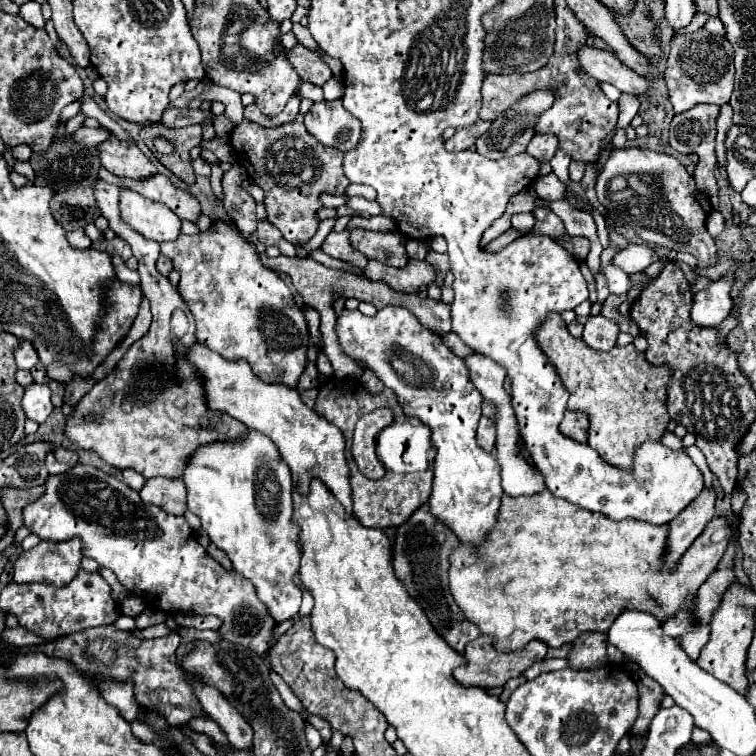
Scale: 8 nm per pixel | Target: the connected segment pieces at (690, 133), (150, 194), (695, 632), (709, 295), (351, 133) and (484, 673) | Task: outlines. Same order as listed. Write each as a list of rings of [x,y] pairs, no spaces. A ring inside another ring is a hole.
[[[695,105],[685,113],[679,113],[673,117],[671,127],[669,127],[669,143],[675,151],[680,154],[697,153],[699,155],[699,165],[695,167],[695,183],[699,191],[707,195],[717,193],[717,181],[713,177],[713,165],[715,165],[715,135],[717,135],[717,117],[719,117],[719,105]]]
[[[151,175],[145,181],[131,181],[131,179],[123,177],[121,183],[127,189],[137,191],[147,199],[153,199],[153,201],[167,205],[181,219],[189,219],[189,221],[195,223],[197,217],[199,217],[199,211],[201,211],[199,201],[193,195],[189,195],[185,189],[175,187],[165,175]]]
[[[695,599],[681,607],[671,619],[663,623],[663,631],[681,641],[681,647],[691,659],[699,657],[701,647],[709,641],[709,627],[695,621]]]
[[[733,271],[727,277],[713,281],[705,291],[699,291],[693,299],[691,321],[699,327],[717,327],[731,311],[733,301],[729,299],[729,289],[733,281]]]
[[[341,99],[315,103],[305,115],[305,127],[321,145],[341,151],[355,149],[361,135],[361,123],[343,109]]]
[[[477,637],[475,641],[471,641],[465,649],[465,659],[467,665],[461,665],[453,671],[455,681],[461,681],[461,685],[477,685],[477,687],[497,687],[497,685],[505,685],[511,677],[519,677],[527,667],[531,667],[533,663],[541,661],[547,653],[547,647],[543,641],[529,641],[523,649],[517,651],[509,651],[509,653],[497,653],[491,647],[491,637]]]

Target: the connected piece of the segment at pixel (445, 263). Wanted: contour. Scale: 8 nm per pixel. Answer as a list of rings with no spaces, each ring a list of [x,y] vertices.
[[[431,251],[429,255],[427,255],[427,261],[433,265],[433,267],[437,267],[437,285],[441,287],[443,285],[443,277],[445,277],[445,273],[449,271],[449,255],[447,253],[435,253],[435,251]]]

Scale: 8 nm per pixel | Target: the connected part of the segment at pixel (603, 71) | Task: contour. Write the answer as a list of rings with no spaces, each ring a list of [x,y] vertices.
[[[585,43],[579,47],[577,57],[583,71],[597,81],[611,83],[619,91],[631,95],[641,95],[647,91],[647,79],[633,69],[627,69],[627,65],[623,65],[611,51],[597,49],[595,45]]]

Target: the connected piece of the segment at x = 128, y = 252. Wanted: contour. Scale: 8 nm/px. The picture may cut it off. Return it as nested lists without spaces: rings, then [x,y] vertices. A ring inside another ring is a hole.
[[[116,237],[112,240],[97,241],[92,243],[91,247],[94,249],[99,249],[100,251],[107,251],[107,253],[112,254],[113,252],[121,255],[123,260],[126,262],[127,259],[133,256],[132,250],[127,242],[122,240],[119,237]]]

